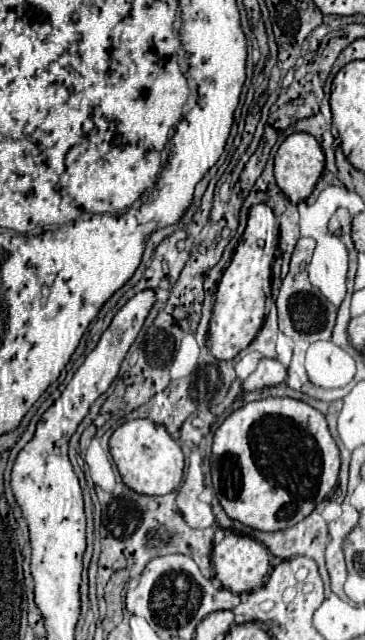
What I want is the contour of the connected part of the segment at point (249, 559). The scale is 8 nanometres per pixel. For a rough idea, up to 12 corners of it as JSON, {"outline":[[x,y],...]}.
{"outline":[[226,532],[212,550],[216,578],[234,594],[264,584],[270,554]]}

